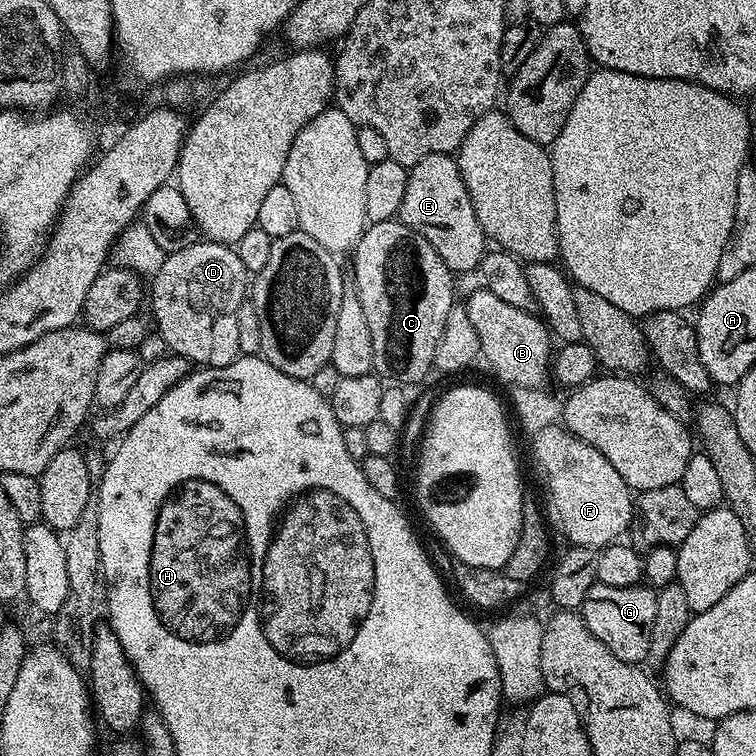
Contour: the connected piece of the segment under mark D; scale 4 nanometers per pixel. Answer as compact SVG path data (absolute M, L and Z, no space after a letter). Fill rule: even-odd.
M205 239L199 243L188 242L184 247L165 255L161 268L150 280L150 316L155 331L169 353L186 358L196 366L225 368L241 355L238 346L238 310L246 303L250 292L250 273L242 264L235 247L213 244L211 240Z

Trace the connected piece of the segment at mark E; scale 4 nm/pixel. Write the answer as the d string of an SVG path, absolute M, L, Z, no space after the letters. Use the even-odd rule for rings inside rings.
M449 153L426 154L422 162L412 167L408 173L406 194L402 197L398 219L401 224L410 226L410 230L422 234L422 238L426 238L430 246L434 246L444 265L454 274L475 273L484 261L484 230L479 225L457 161Z

